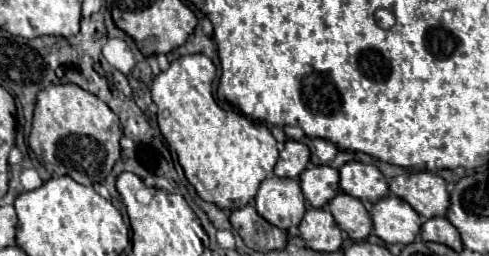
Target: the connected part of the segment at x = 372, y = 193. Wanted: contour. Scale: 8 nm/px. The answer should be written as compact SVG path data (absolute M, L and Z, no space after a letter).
M348 161L340 169L340 187L364 203L376 203L388 193L386 177L374 165L358 161Z

